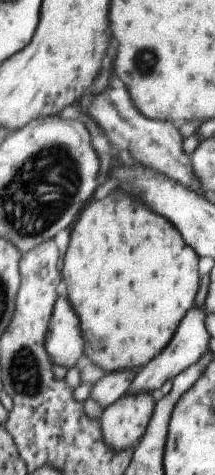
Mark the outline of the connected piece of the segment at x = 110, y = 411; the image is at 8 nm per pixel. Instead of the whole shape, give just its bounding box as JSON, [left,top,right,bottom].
[101,392,157,451]

